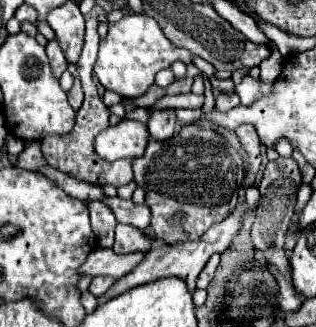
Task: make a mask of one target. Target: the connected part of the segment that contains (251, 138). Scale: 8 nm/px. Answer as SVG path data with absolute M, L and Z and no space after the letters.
M242 124L234 130L234 134L238 136L240 140L240 146L246 150L248 154L248 160L246 160L246 170L248 170L248 176L246 176L244 183L238 190L238 204L240 205L245 201L245 191L250 186L256 186L256 174L260 170L260 140L258 140L258 134L256 130L252 130L252 126L248 124Z

